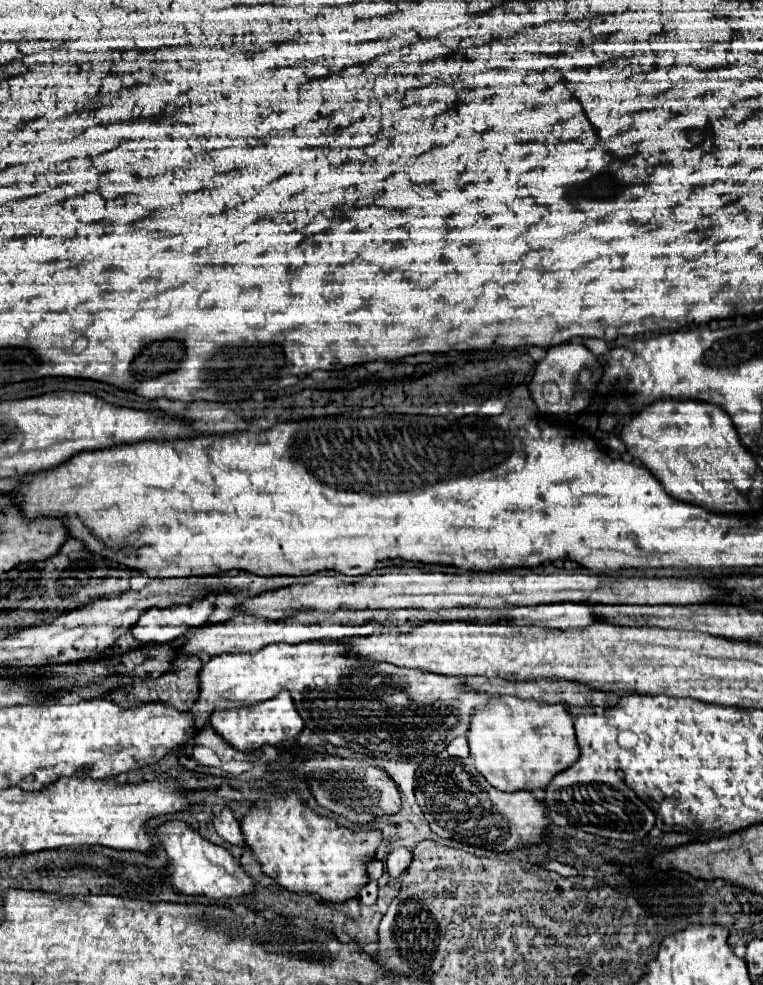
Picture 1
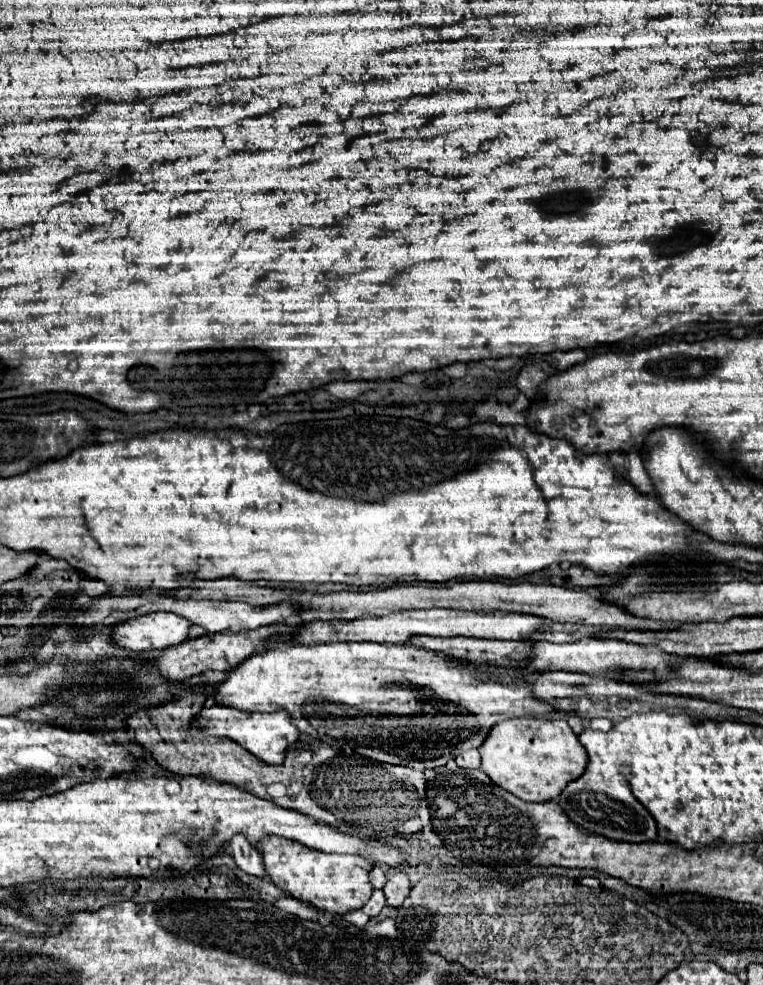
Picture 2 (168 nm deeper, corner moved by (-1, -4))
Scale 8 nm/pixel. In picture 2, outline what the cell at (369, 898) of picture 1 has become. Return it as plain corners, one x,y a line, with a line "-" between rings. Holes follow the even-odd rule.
374,890
371,899
367,901
367,905
363,907
363,911
369,915
369,917
377,917
381,913
381,909
385,907
385,895
382,890

